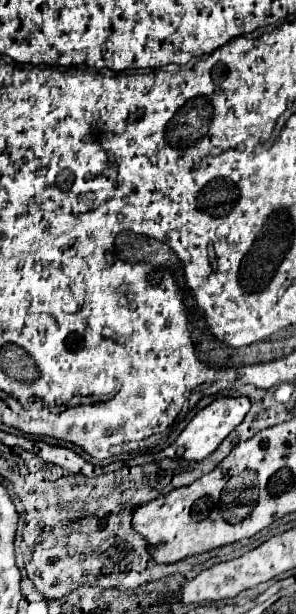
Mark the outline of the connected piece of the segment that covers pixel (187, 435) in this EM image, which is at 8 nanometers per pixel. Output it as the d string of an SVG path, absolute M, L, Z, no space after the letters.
M216 398L212 404L208 404L200 412L196 412L196 416L182 430L182 434L176 438L176 442L162 452L162 458L192 460L192 462L208 458L220 446L220 442L244 420L248 410L250 410L250 400L248 398Z

